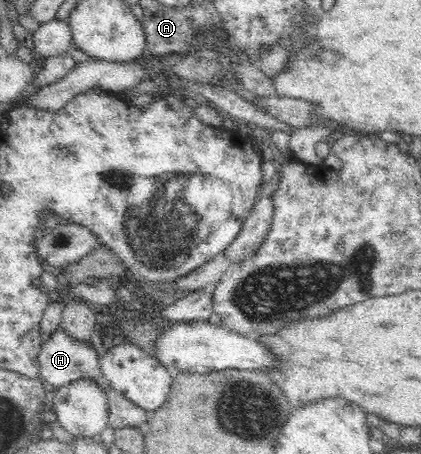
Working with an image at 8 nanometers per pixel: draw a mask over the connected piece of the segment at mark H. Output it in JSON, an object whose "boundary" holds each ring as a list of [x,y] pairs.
{"boundary":[[[60,328],[55,330],[55,332],[44,341],[38,356],[38,361],[41,380],[50,391],[74,380],[79,380],[79,378],[95,379],[97,384],[102,387],[110,386],[110,383],[105,376],[103,376],[102,370],[100,369],[100,358],[97,357],[95,349],[93,349],[91,345],[88,345],[88,342],[76,342],[76,340],[70,338],[70,336]]]}

